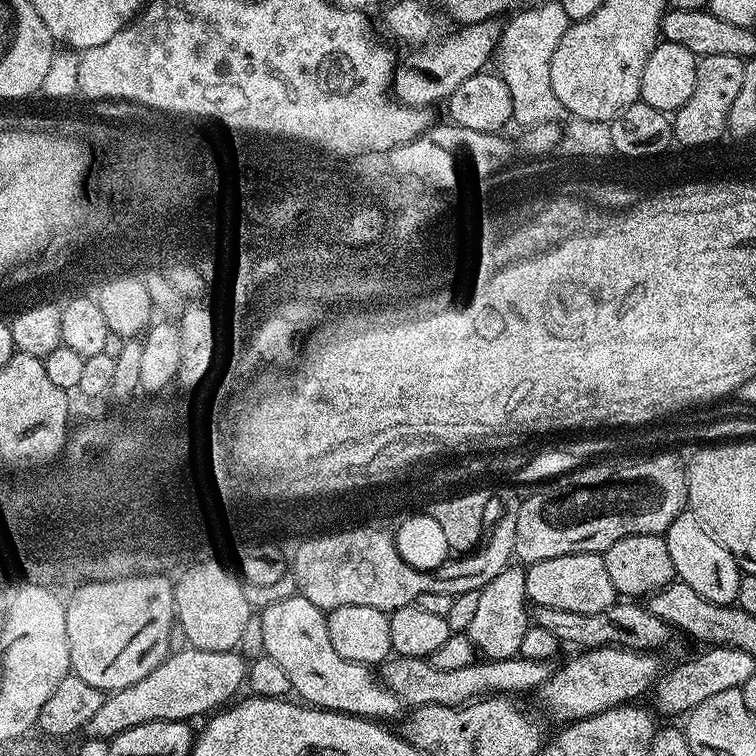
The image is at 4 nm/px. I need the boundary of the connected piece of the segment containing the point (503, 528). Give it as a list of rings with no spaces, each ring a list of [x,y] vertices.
[[[509,510],[500,521],[492,528],[492,537],[485,539],[482,546],[475,549],[473,556],[464,556],[461,560],[455,560],[455,558],[449,558],[445,561],[443,567],[436,571],[420,572],[415,569],[414,566],[410,566],[399,556],[399,552],[396,549],[395,539],[391,535],[388,536],[384,532],[371,532],[371,527],[365,526],[356,529],[350,529],[345,532],[329,531],[327,534],[313,535],[311,538],[303,541],[304,545],[296,552],[296,560],[294,556],[294,575],[296,577],[296,586],[299,595],[305,596],[310,602],[314,602],[314,606],[323,608],[325,610],[331,610],[340,606],[374,606],[374,610],[382,610],[386,613],[392,613],[394,610],[398,610],[402,606],[407,604],[414,604],[419,601],[420,595],[425,592],[426,594],[446,594],[447,596],[457,596],[458,594],[466,594],[467,592],[479,592],[480,589],[485,588],[494,578],[498,578],[498,574],[502,574],[504,569],[509,567],[513,563],[516,554],[516,514],[515,511]]]

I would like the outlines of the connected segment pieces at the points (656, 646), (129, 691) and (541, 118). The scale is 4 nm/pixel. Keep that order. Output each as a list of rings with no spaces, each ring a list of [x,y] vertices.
[[[617,602],[598,614],[574,614],[571,610],[558,610],[555,606],[533,607],[530,620],[535,627],[554,634],[561,645],[573,644],[576,650],[615,646],[632,648],[636,652],[650,652],[660,650],[674,636],[673,629],[664,624],[662,618],[654,618],[654,614],[650,614],[640,602]]]
[[[186,646],[180,652],[169,654],[158,667],[150,670],[150,674],[146,674],[146,678],[142,678],[142,682],[134,682],[134,686],[107,693],[102,706],[98,706],[98,714],[94,714],[87,726],[87,735],[109,741],[122,734],[122,730],[130,730],[130,726],[142,726],[142,722],[192,722],[195,716],[207,717],[223,709],[237,695],[235,692],[245,687],[248,665],[249,661],[236,650],[219,652]]]
[[[559,2],[543,4],[517,11],[509,19],[513,20],[503,25],[500,42],[494,53],[495,71],[504,79],[506,86],[510,86],[512,118],[517,125],[555,124],[563,121],[562,118],[565,119],[566,116],[562,102],[558,102],[558,94],[554,94],[554,86],[550,86],[550,60],[554,58],[554,50],[558,50],[558,42],[562,42],[562,34],[566,34],[570,22],[566,18],[566,10],[562,10]]]

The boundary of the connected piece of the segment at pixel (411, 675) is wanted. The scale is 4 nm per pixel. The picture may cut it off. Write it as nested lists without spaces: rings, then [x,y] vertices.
[[[395,657],[389,659],[380,670],[381,681],[409,707],[442,705],[460,707],[487,695],[516,696],[518,692],[535,691],[556,671],[553,661],[512,657],[500,660],[478,660],[461,670],[441,670],[427,659]]]

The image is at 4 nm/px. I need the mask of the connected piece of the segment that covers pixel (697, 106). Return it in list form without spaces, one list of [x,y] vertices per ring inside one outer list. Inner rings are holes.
[[[710,54],[697,59],[694,94],[690,94],[686,106],[679,108],[671,117],[672,135],[677,145],[685,144],[685,149],[699,150],[715,145],[720,140],[719,136],[727,133],[730,106],[734,106],[734,98],[738,98],[743,69],[744,60],[730,54]]]

